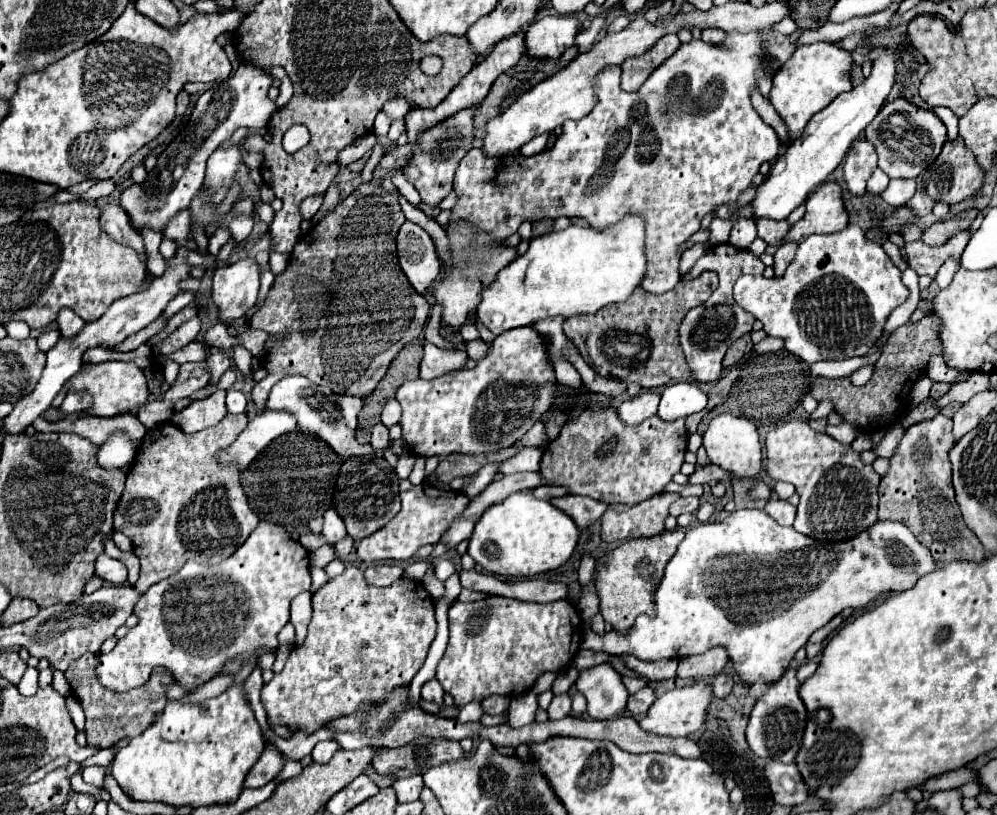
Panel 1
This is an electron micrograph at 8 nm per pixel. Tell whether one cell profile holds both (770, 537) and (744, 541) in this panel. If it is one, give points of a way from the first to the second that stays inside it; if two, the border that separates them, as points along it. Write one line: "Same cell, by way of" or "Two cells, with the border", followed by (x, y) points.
Same cell, by way of (759, 545)

